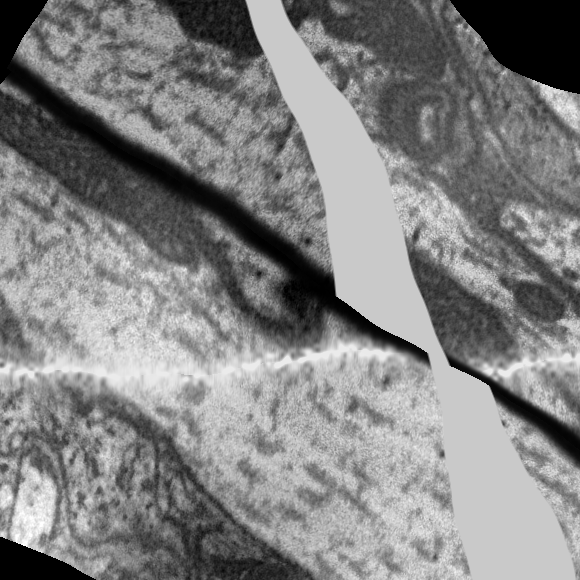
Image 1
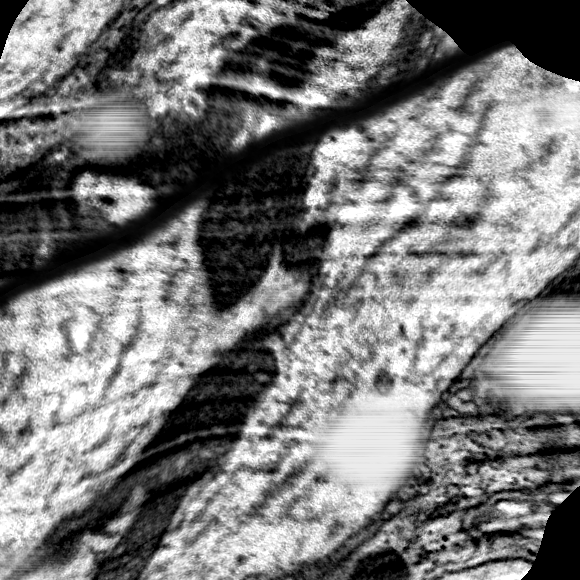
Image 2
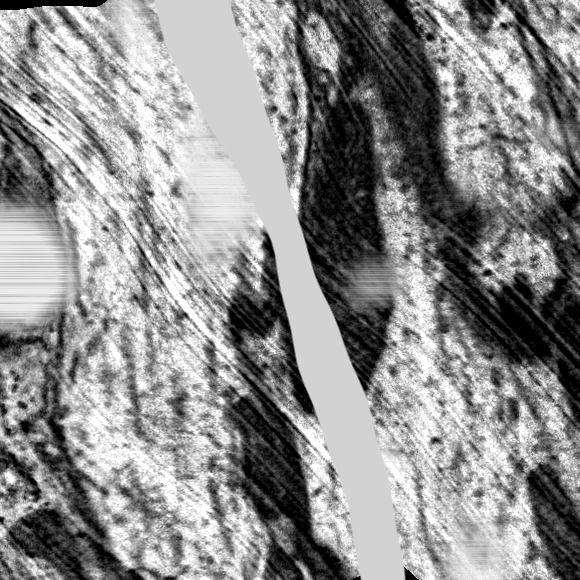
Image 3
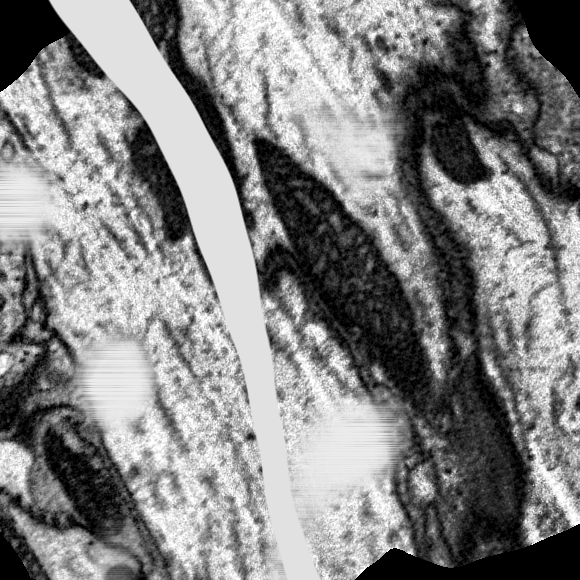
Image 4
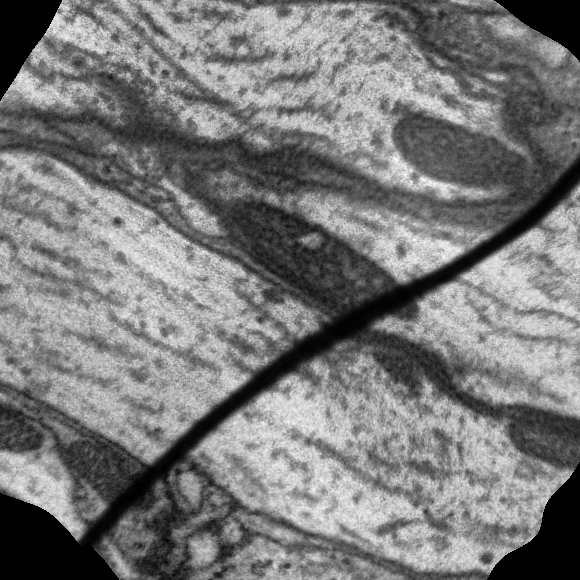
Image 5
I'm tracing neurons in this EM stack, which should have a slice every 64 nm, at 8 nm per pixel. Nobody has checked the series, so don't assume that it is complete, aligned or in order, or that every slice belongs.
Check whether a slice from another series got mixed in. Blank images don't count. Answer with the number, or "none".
none

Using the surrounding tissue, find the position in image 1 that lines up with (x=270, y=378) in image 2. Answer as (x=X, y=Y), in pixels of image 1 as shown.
(x=149, y=250)

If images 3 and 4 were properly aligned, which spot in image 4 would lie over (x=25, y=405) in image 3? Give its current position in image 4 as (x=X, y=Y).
(x=40, y=349)

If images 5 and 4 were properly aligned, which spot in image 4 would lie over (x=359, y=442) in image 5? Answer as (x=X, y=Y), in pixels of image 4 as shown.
(x=105, y=226)

